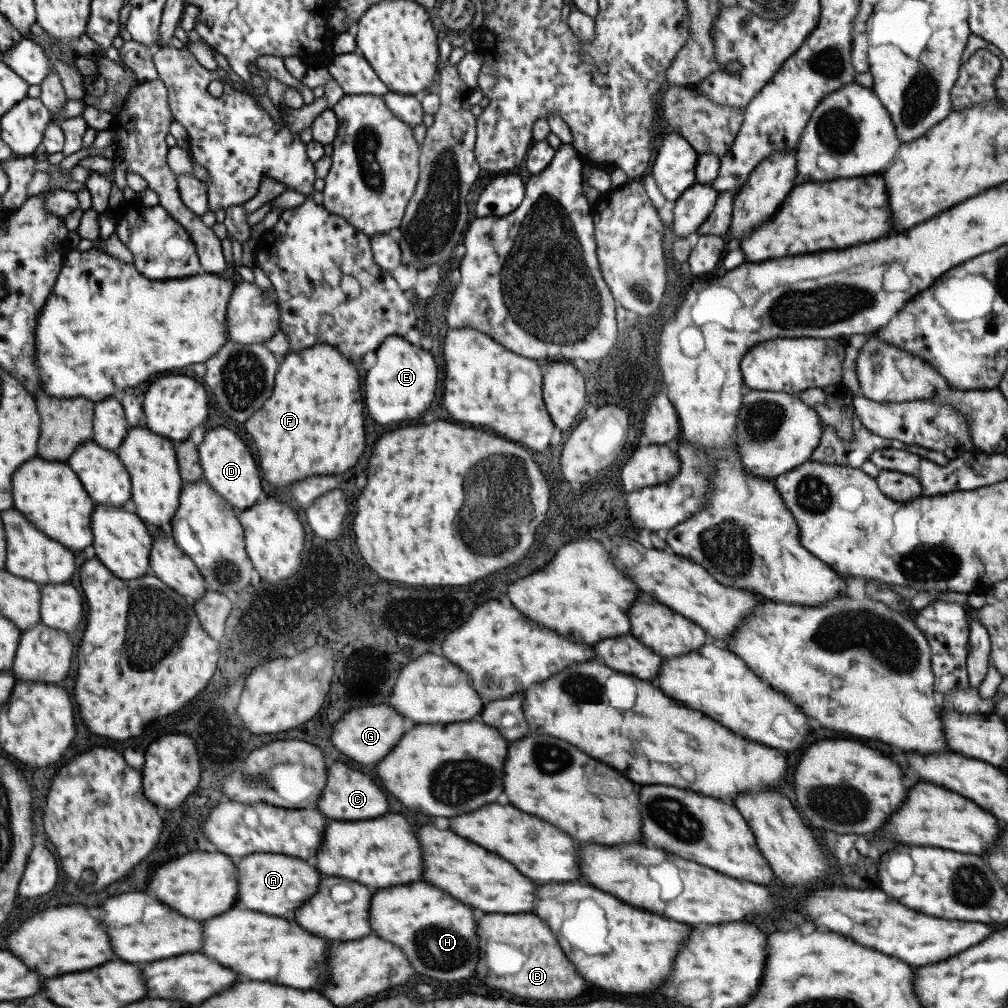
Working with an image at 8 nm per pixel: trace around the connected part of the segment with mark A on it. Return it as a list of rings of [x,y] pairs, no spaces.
[[[249,854],[235,862],[237,872],[238,906],[249,911],[281,916],[295,910],[299,904],[317,890],[317,870],[303,860],[281,856],[281,854]]]

